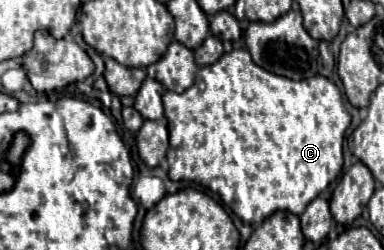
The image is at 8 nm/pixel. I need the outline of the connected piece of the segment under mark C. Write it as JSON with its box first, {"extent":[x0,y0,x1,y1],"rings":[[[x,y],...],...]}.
{"extent":[162,49,350,225],"rings":[[[234,49],[232,53],[224,53],[212,67],[202,67],[198,71],[196,83],[186,89],[184,93],[174,93],[174,91],[166,91],[162,96],[164,106],[164,117],[168,125],[169,133],[169,149],[166,159],[169,164],[168,177],[172,181],[194,181],[200,183],[206,189],[210,189],[212,193],[220,195],[220,199],[232,209],[232,213],[236,217],[240,217],[244,223],[248,225],[258,225],[262,223],[266,217],[270,217],[274,211],[288,211],[294,215],[300,215],[306,205],[316,199],[322,191],[328,189],[328,185],[340,175],[342,169],[342,143],[344,143],[344,131],[350,125],[350,115],[344,109],[342,103],[342,95],[338,91],[338,87],[326,79],[326,77],[310,77],[310,79],[302,79],[302,81],[292,81],[286,77],[278,77],[274,73],[268,73],[266,69],[254,65],[254,61],[250,59],[250,53],[246,49]]]}

